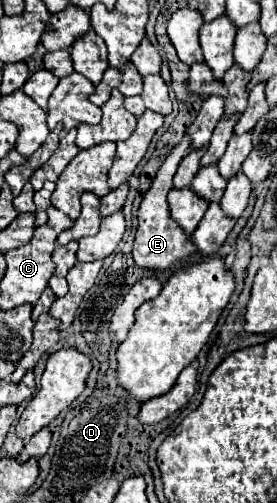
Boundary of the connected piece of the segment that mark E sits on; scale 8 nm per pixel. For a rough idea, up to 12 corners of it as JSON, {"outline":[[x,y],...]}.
{"outline":[[188,137],[158,169],[138,209],[134,263],[166,271],[196,251],[166,195]]}

